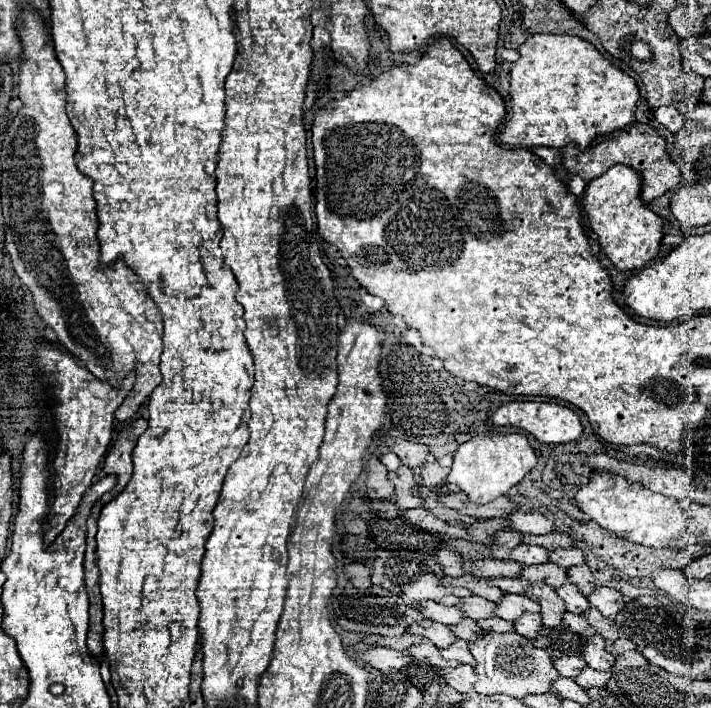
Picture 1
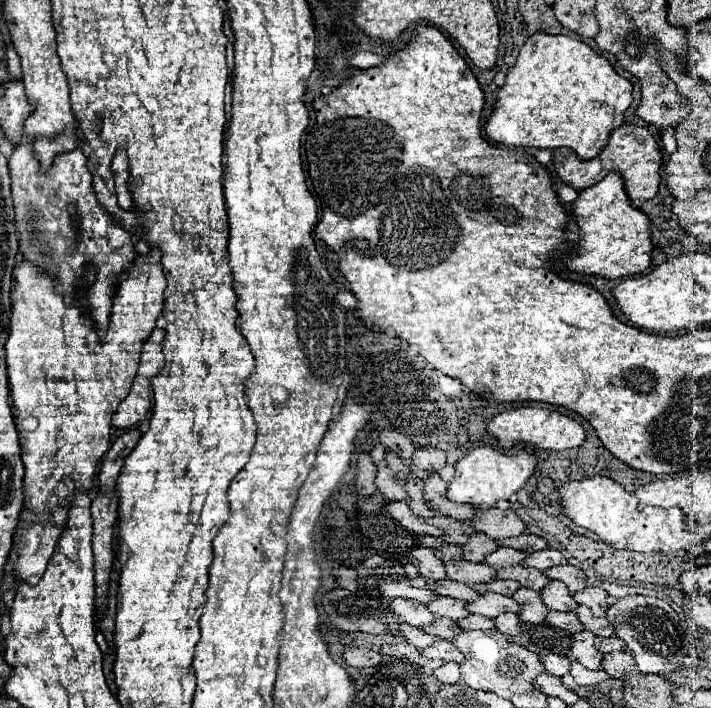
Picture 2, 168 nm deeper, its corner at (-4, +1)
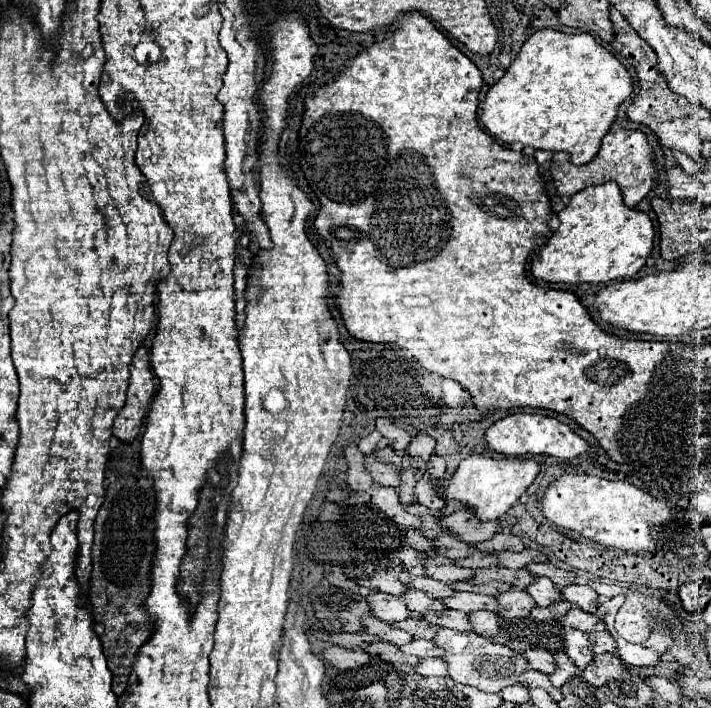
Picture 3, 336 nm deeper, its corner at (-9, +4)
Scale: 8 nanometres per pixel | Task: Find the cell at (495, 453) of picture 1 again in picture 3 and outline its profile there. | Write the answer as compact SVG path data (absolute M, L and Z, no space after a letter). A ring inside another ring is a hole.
M471 455L459 463L455 475L447 481L445 497L461 501L465 507L475 511L477 519L483 523L497 521L527 491L537 475L539 465L531 459L491 459L485 455Z

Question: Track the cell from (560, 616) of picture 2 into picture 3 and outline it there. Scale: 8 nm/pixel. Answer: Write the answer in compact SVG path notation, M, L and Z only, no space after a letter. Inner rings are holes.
M557 601L557 603L551 603L549 607L535 607L535 609L531 611L531 617L533 617L533 619L539 619L539 621L557 621L557 619L563 617L569 609L571 609L571 603L567 603L567 601Z

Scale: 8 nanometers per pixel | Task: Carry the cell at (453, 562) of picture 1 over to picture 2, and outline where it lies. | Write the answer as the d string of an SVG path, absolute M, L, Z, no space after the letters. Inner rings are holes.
M416 548L412 554L414 554L414 560L420 566L420 574L422 576L432 578L432 580L444 580L444 578L448 578L444 562L434 554L432 548Z

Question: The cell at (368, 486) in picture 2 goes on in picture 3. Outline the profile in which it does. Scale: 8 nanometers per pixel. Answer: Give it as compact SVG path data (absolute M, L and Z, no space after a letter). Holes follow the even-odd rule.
M357 445L345 447L345 459L347 459L347 485L353 491L369 491L373 485L371 475L365 471L363 465L363 453Z

